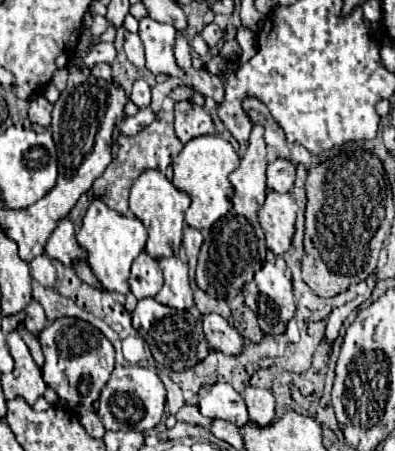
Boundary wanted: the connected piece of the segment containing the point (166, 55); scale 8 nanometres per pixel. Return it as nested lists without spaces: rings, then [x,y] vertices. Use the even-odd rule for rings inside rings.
[[[149,16],[139,22],[139,36],[145,46],[145,62],[153,74],[167,74],[177,78],[187,78],[183,68],[175,62],[173,46],[177,30],[171,24],[161,24]]]

